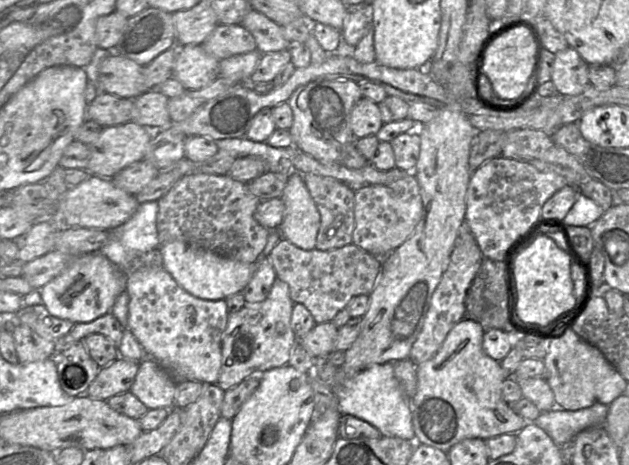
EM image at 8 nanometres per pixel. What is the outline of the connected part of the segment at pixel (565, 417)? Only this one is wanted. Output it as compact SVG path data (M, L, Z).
M601 403L576 411L563 410L555 405L552 410L541 412L533 422L560 446L570 443L574 436L583 429L603 426L608 409L608 405Z

